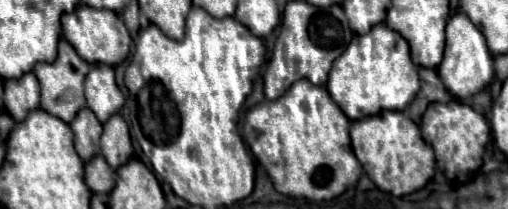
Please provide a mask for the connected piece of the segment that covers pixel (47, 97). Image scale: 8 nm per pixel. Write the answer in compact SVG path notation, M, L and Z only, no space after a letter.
M62 38L58 44L58 58L52 64L38 64L34 66L34 74L40 82L42 88L42 102L40 108L46 110L48 114L64 120L66 124L74 120L74 116L78 114L80 108L86 106L86 98L84 98L84 78L90 70L90 64L82 58L78 58L76 50Z

